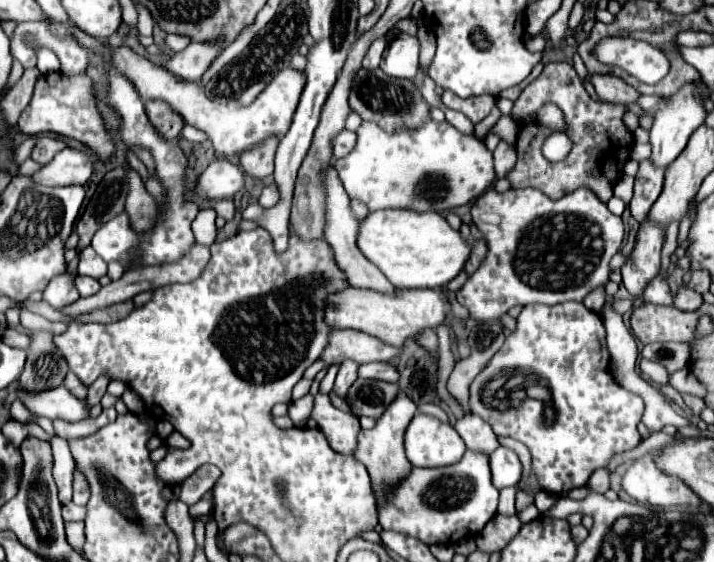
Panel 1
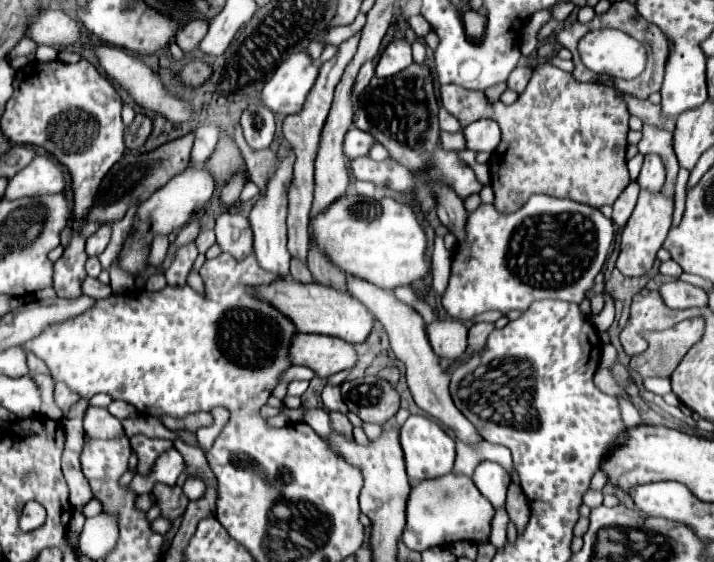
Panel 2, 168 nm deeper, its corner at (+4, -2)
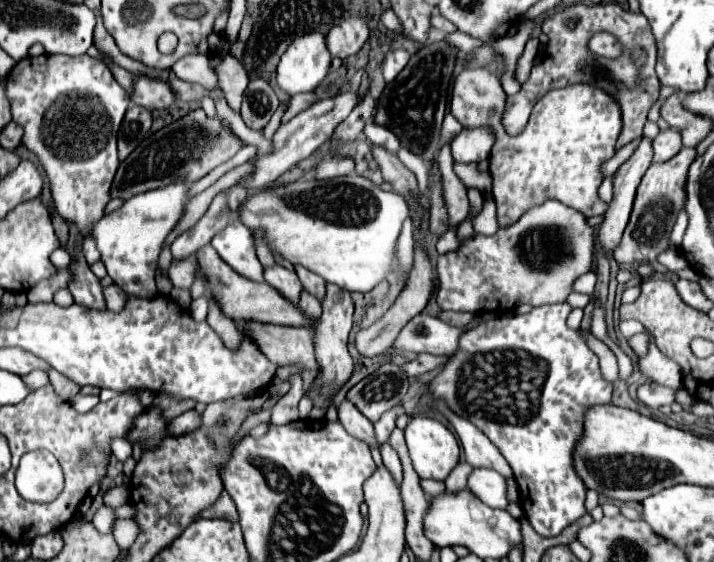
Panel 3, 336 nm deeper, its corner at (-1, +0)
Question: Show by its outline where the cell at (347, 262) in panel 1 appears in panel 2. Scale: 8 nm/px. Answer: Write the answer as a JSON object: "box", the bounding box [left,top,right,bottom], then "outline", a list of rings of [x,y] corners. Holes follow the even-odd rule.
{"box":[346,274,480,444],"outline":[[[346,274],[346,288],[362,304],[366,304],[368,310],[374,312],[374,316],[378,316],[380,324],[386,328],[388,338],[390,338],[390,346],[392,346],[396,358],[400,362],[404,362],[404,366],[406,366],[406,382],[408,382],[408,388],[410,388],[410,392],[414,396],[414,402],[424,412],[434,416],[438,422],[442,422],[444,426],[452,428],[454,434],[460,440],[472,442],[472,444],[478,442],[480,434],[470,424],[470,420],[466,420],[466,416],[462,416],[462,412],[458,412],[458,408],[452,402],[452,396],[450,396],[450,390],[448,390],[450,376],[446,376],[446,372],[440,368],[440,358],[434,356],[434,350],[430,348],[430,340],[426,336],[426,326],[424,326],[422,316],[414,308],[410,308],[408,304],[400,302],[390,290],[378,288],[378,286],[370,284],[368,280],[362,280],[362,278]]]}

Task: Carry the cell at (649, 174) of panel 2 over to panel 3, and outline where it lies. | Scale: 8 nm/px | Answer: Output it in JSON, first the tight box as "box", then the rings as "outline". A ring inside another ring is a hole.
{"box":[653,128,683,162],"outline":[[[667,128],[665,132],[659,132],[659,136],[653,140],[653,150],[655,150],[653,162],[665,162],[665,160],[673,158],[679,152],[679,148],[683,148],[679,130]]]}

